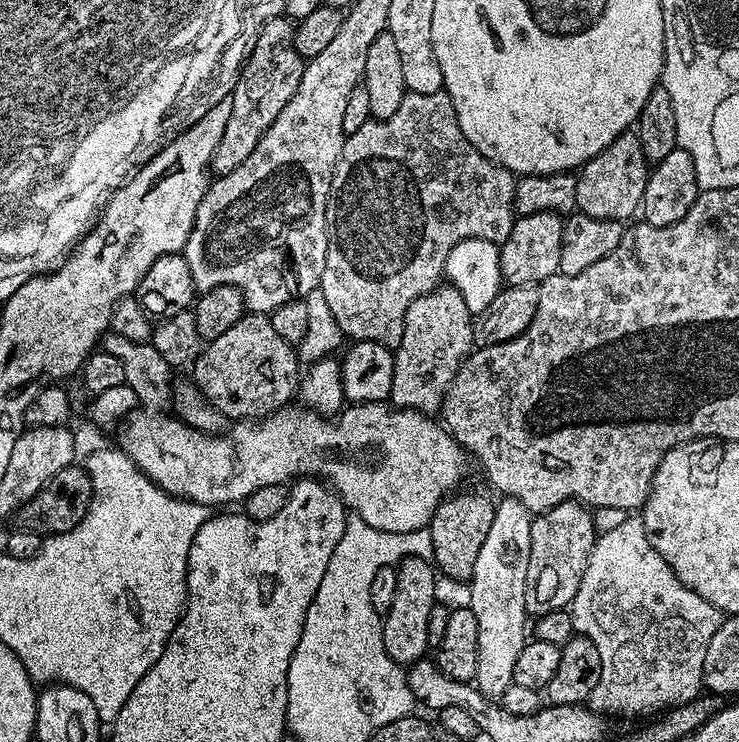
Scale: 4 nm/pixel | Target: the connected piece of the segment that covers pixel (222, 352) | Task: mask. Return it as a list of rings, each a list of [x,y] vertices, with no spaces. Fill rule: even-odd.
[[[245,314],[230,330],[203,345],[200,355],[191,365],[190,376],[205,400],[227,416],[229,421],[244,422],[249,418],[263,418],[285,407],[291,401],[288,399],[297,395],[302,368],[296,365],[296,352],[297,349],[288,344],[286,338],[281,338],[275,332],[267,315]]]

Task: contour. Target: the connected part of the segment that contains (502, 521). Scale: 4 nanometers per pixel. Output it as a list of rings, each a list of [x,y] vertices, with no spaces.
[[[512,496],[503,497],[496,504],[494,522],[490,522],[486,542],[482,542],[482,551],[474,561],[474,574],[470,581],[472,589],[467,600],[474,610],[474,618],[478,618],[478,670],[474,683],[481,694],[489,698],[503,697],[505,690],[513,683],[514,662],[518,662],[518,654],[522,654],[522,646],[526,642],[524,620],[529,619],[526,610],[526,570],[530,566],[530,526],[533,519],[533,513],[528,512],[522,502]]]

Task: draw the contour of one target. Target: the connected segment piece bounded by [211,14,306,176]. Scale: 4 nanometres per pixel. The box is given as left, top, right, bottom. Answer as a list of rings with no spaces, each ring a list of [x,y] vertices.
[[[284,14],[270,17],[260,26],[260,31],[255,33],[251,49],[237,79],[236,89],[230,97],[230,119],[226,122],[222,142],[218,142],[214,150],[211,171],[216,176],[225,176],[238,170],[238,166],[242,166],[242,162],[246,162],[246,158],[254,154],[254,146],[258,146],[262,134],[270,130],[274,118],[282,114],[282,106],[286,106],[286,102],[294,98],[298,82],[302,82],[306,63],[294,46],[295,33],[296,24]]]

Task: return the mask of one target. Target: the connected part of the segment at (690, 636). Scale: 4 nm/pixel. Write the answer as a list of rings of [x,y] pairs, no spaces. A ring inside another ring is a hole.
[[[636,514],[625,516],[625,520],[597,535],[570,611],[573,629],[590,638],[602,658],[604,682],[592,692],[592,711],[640,716],[701,695],[699,683],[664,687],[671,680],[703,681],[706,646],[710,646],[710,638],[718,630],[722,613],[706,598],[694,594],[670,570],[666,558],[650,546],[643,519]]]

